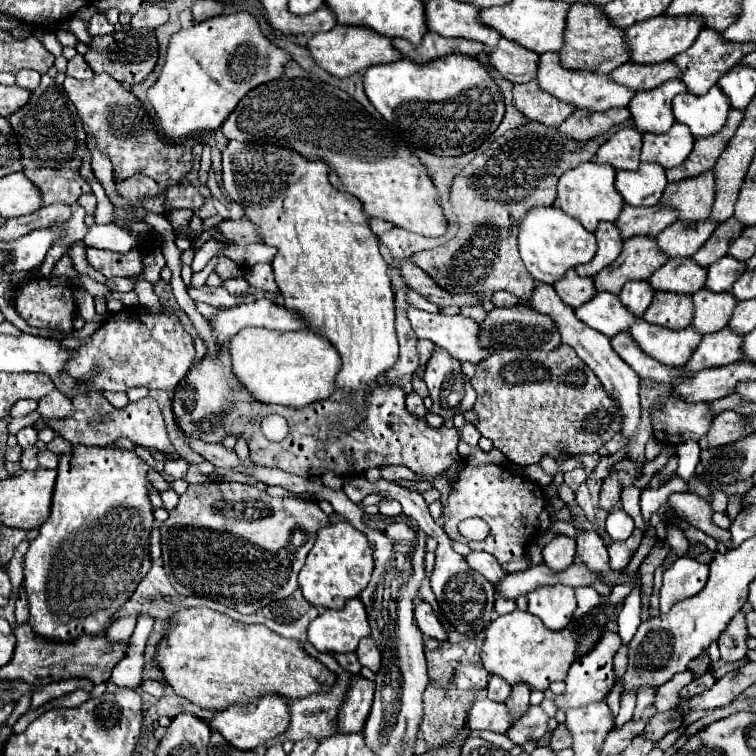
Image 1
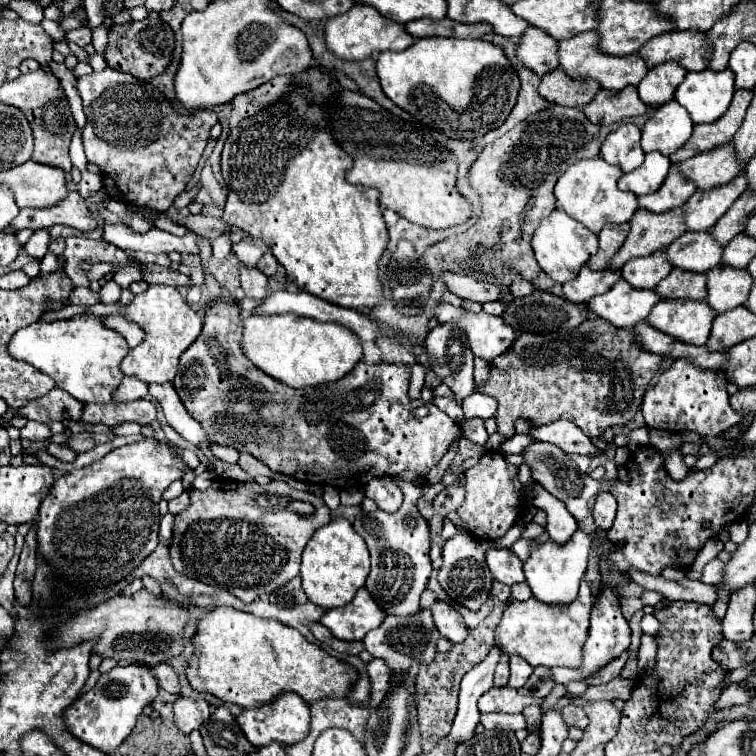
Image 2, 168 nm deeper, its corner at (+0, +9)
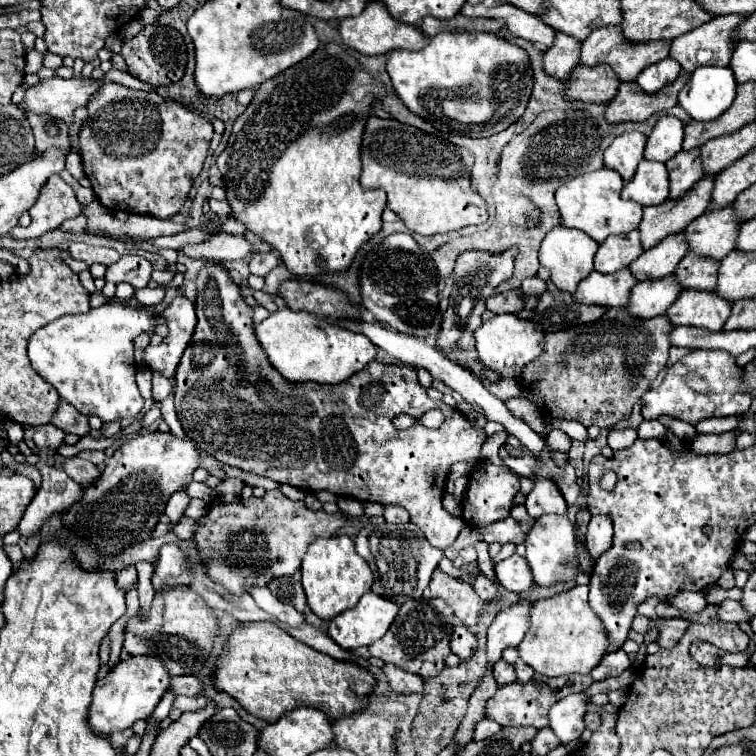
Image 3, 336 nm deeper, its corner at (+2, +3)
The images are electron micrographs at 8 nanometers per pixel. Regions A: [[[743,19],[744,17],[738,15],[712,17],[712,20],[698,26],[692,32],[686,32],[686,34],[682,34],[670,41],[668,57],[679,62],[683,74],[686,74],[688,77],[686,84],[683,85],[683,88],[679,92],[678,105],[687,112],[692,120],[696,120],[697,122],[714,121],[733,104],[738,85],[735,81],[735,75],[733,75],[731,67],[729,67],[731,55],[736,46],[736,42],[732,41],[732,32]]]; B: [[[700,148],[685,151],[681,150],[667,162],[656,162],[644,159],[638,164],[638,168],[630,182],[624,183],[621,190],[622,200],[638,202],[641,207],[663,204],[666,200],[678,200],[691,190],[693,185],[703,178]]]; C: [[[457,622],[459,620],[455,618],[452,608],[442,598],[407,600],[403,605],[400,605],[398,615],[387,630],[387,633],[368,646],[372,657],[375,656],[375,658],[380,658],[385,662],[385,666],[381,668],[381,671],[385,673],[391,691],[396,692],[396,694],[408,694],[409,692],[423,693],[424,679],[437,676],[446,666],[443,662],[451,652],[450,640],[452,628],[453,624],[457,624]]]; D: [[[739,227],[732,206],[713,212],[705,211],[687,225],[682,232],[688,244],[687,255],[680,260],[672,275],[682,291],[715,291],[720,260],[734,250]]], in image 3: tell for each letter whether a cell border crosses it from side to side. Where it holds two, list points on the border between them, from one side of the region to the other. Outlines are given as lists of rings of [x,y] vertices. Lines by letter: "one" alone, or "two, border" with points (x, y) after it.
A: two, border (728, 66), (701, 65), (687, 76)
B: two, border (664, 162), (668, 176), (668, 198)
C: two, border (385, 663), (394, 663), (402, 670), (416, 673), (424, 678)
D: two, border (687, 253), (703, 257), (719, 261)

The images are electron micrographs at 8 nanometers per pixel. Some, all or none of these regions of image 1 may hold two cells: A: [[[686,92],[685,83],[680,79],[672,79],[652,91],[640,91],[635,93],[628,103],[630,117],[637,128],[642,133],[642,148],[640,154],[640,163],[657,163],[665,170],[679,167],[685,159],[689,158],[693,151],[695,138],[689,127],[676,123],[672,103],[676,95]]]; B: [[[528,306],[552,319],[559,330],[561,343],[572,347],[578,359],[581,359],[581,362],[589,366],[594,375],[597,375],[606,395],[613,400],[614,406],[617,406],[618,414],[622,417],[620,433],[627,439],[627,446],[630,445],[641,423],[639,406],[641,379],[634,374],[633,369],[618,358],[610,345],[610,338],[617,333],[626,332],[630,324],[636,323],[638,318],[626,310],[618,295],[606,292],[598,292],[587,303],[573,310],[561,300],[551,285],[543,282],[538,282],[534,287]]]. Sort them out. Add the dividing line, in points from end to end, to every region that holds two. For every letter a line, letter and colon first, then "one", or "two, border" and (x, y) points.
A: two, border (675, 123), (664, 133), (642, 134)
B: two, border (574, 310), (573, 313), (579, 319), (609, 338)

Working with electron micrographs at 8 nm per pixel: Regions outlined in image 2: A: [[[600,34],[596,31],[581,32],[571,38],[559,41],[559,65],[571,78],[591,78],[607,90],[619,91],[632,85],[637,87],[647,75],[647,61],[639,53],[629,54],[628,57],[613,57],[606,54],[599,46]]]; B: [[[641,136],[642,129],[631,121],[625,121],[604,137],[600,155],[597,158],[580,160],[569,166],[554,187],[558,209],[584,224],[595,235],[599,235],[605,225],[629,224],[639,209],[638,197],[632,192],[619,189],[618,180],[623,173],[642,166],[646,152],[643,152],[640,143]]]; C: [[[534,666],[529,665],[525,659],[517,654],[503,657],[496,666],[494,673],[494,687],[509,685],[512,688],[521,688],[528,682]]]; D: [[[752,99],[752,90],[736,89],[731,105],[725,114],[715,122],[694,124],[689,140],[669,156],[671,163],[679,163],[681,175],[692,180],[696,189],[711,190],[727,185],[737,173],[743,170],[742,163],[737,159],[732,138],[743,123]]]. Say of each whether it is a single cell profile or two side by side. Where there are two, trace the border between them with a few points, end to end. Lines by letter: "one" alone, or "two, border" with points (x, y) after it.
A: one
B: two, border (600, 154), (609, 163), (617, 165), (624, 172)
C: two, border (508, 657), (509, 671), (508, 684)
D: two, border (731, 141), (729, 140), (706, 151), (695, 153), (679, 163)

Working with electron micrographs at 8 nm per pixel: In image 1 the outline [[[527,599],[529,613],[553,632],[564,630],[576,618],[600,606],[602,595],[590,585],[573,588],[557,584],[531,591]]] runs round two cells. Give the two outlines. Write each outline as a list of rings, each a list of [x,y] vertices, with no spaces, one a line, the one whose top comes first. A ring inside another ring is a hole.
[[[562,584],[540,587],[531,591],[527,599],[529,613],[551,632],[564,630],[575,620],[578,604],[573,587]]]
[[[584,585],[574,588],[577,600],[577,610],[574,613],[574,618],[580,618],[587,612],[592,611],[595,606],[601,605],[602,595],[600,595],[593,586]]]

